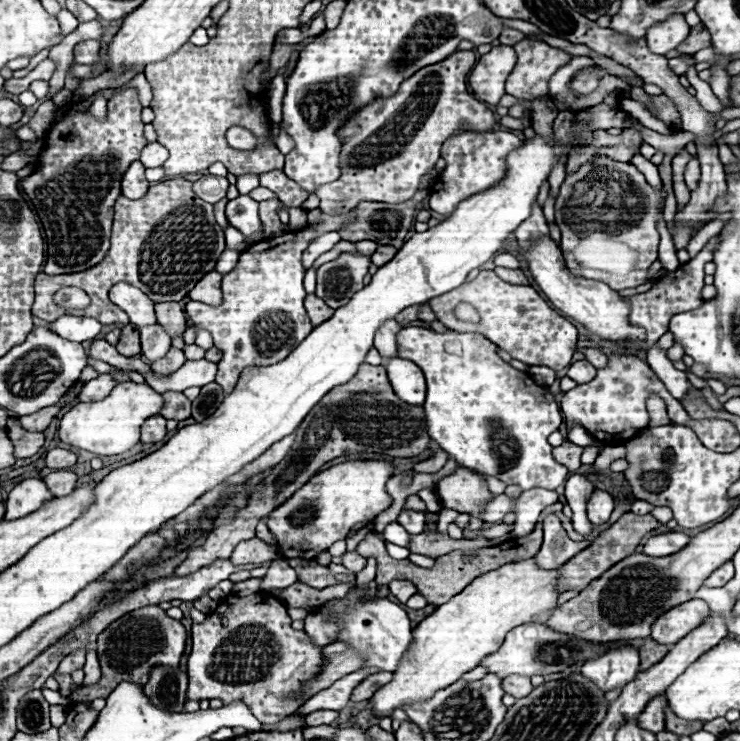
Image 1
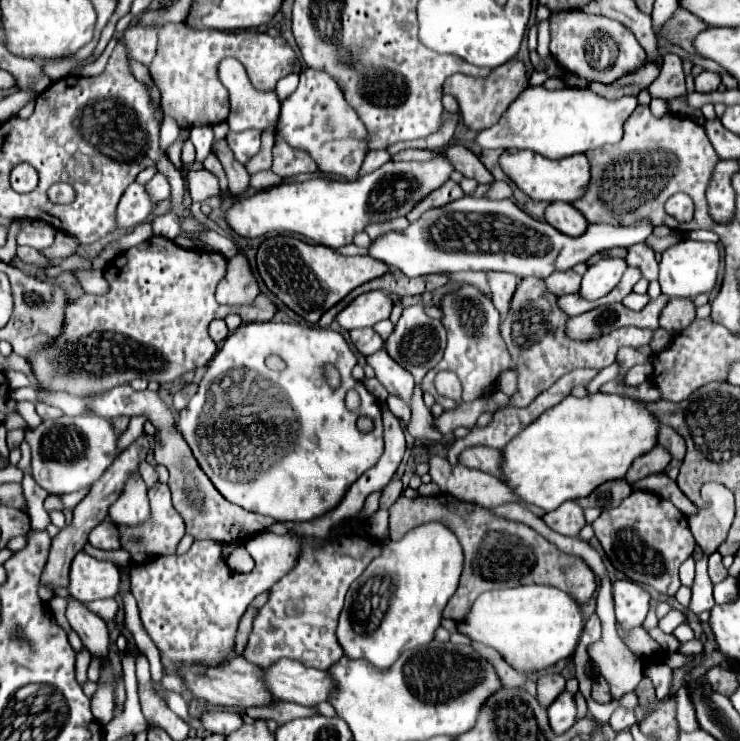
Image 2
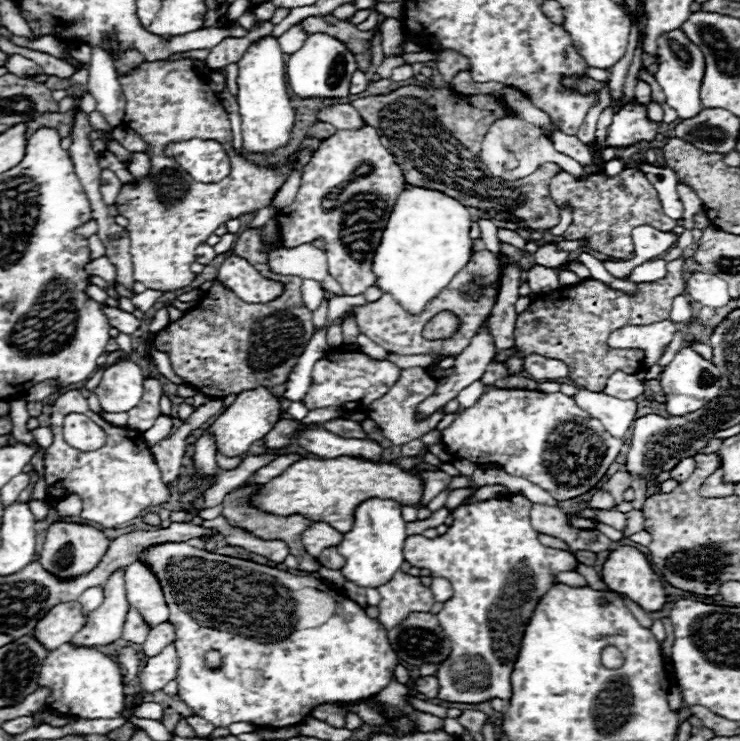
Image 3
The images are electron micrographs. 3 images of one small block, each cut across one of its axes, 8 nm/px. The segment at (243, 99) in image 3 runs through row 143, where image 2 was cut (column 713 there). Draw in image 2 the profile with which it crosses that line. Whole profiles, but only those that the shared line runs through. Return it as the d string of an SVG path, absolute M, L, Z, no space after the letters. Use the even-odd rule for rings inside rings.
M682 240L662 252L660 258L662 294L666 294L668 298L696 298L698 294L706 294L716 286L718 268L720 268L720 250L716 244Z

